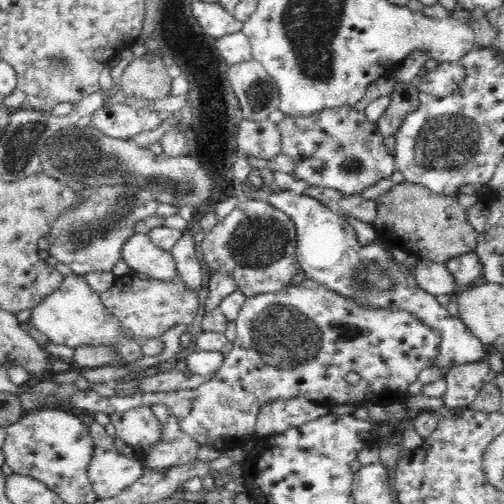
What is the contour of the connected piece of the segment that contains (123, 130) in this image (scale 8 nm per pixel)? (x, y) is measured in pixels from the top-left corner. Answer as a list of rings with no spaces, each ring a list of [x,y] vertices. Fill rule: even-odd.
[[[109,102],[91,114],[91,124],[112,138],[130,139],[144,132],[138,110],[126,103]]]

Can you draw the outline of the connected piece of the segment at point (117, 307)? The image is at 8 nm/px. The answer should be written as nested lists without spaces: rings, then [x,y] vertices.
[[[132,275],[118,277],[109,290],[100,293],[102,302],[123,322],[123,329],[139,341],[160,338],[161,335],[178,326],[192,324],[198,314],[198,292],[186,286],[186,282],[176,275],[172,280],[140,280]]]

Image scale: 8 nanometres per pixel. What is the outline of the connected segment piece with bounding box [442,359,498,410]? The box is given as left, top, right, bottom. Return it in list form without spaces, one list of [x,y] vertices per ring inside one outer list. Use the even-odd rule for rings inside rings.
[[[488,361],[455,366],[446,374],[447,390],[442,396],[442,406],[446,410],[467,407],[474,402],[480,388],[485,384],[495,383],[496,373]]]

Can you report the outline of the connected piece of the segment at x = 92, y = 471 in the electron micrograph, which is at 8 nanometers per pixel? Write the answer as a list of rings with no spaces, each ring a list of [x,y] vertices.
[[[95,447],[95,452],[88,464],[88,478],[98,499],[114,498],[135,484],[143,475],[142,463],[135,457],[128,458],[113,449]]]

